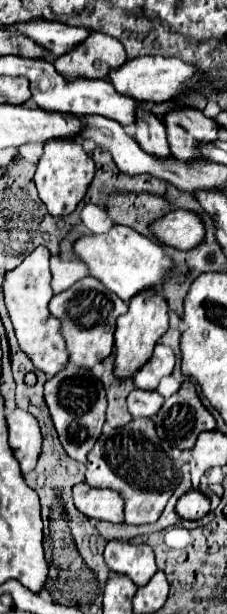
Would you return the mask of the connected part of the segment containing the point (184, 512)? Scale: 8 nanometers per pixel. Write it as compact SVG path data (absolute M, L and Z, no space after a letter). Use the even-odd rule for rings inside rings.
M190 489L176 503L176 513L182 519L202 519L208 513L208 509L210 509L210 499L198 489Z

